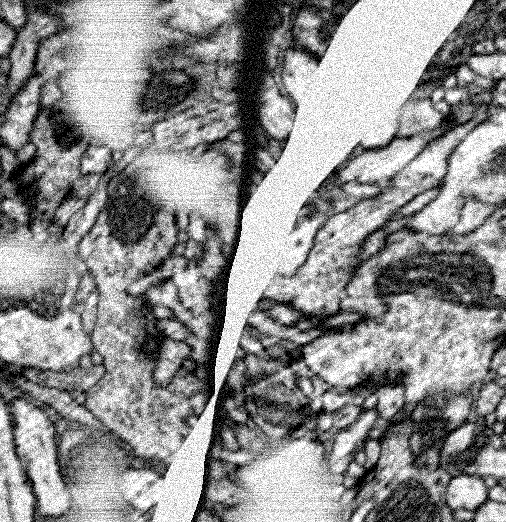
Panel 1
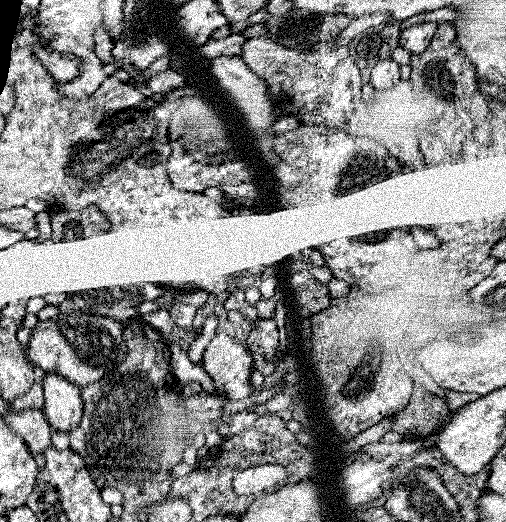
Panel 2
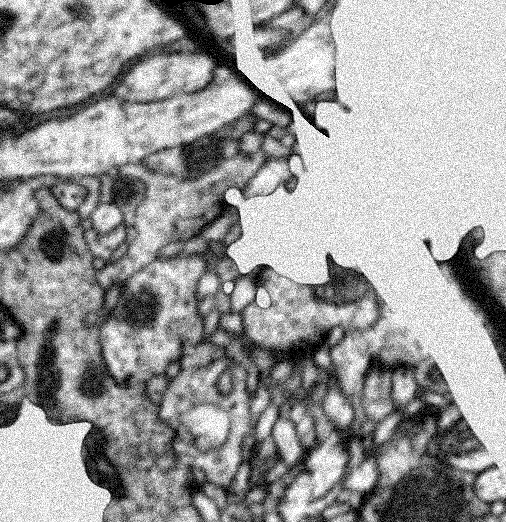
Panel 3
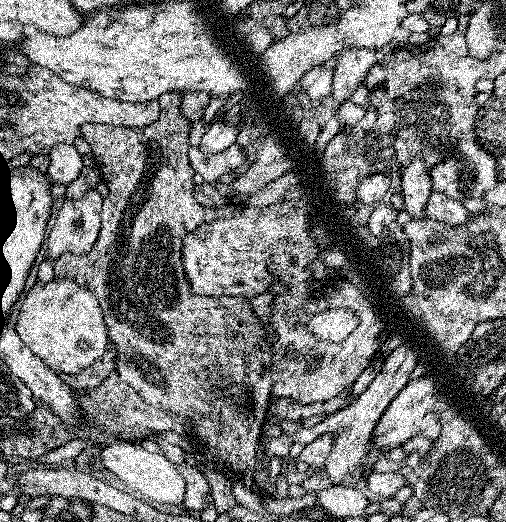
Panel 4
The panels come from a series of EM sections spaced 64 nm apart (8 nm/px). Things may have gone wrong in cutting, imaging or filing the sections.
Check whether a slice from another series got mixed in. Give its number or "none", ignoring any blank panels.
none

